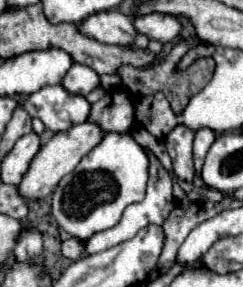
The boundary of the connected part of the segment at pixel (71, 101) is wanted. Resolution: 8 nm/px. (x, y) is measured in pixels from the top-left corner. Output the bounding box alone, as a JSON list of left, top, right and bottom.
[22,85,90,133]

